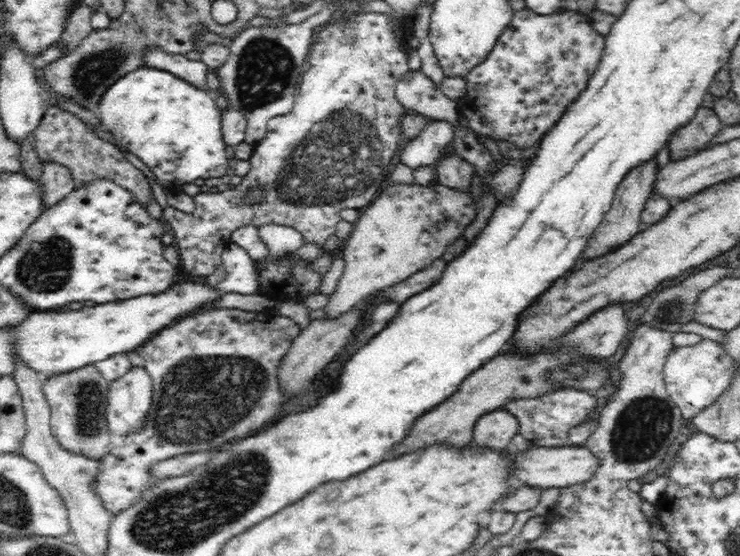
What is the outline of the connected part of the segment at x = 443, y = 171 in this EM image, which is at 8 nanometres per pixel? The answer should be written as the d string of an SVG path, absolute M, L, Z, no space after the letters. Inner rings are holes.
M457 155L443 156L436 162L435 181L448 188L467 189L474 182L475 168Z

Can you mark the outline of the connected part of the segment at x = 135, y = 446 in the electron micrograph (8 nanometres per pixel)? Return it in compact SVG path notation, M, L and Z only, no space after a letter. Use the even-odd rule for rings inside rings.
M214 308L188 315L162 328L138 347L136 352L144 358L145 369L153 383L153 401L143 427L126 435L122 448L109 450L110 454L101 458L100 472L92 487L105 510L118 514L138 502L140 496L152 487L152 464L185 453L210 450L224 442L254 435L254 432L268 426L284 400L280 394L280 360L301 330L290 318L279 314L262 316L238 308Z

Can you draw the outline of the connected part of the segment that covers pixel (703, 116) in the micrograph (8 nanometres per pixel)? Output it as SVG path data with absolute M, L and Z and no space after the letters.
M701 108L687 125L673 134L668 144L670 160L684 160L710 148L712 139L722 128L723 124L713 109Z

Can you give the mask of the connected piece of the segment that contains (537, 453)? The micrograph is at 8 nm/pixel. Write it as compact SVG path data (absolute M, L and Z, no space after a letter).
M586 446L531 447L522 454L516 454L514 466L518 466L518 470L514 472L514 478L518 478L520 482L528 486L542 489L564 488L590 480L597 473L600 459Z

